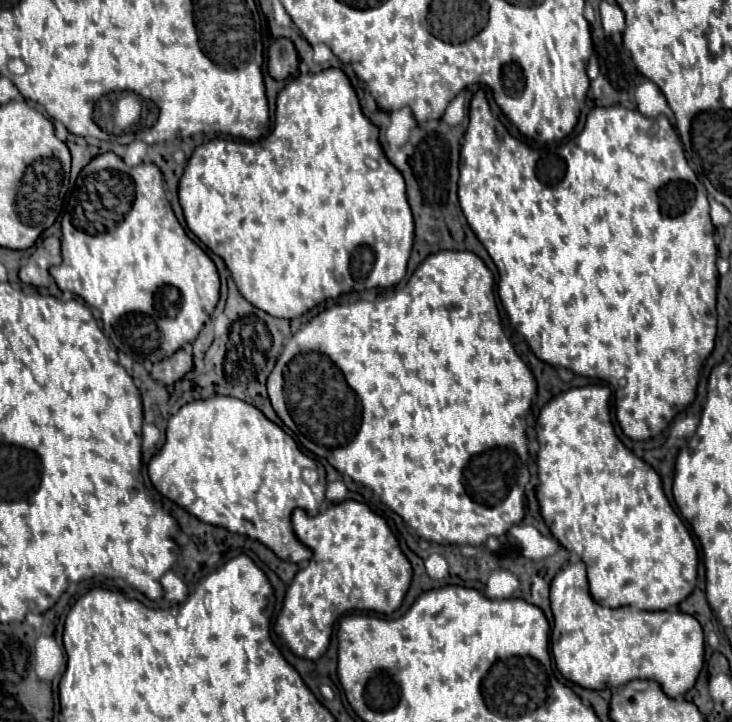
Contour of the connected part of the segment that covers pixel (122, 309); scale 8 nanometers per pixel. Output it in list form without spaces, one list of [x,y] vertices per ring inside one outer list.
[[[117,154],[95,156],[79,174],[73,188],[73,210],[63,212],[61,252],[63,262],[49,272],[61,290],[81,296],[101,312],[103,332],[113,346],[137,362],[159,362],[183,344],[193,342],[219,300],[219,274],[213,260],[185,234],[165,198],[165,182],[155,164],[127,166]]]

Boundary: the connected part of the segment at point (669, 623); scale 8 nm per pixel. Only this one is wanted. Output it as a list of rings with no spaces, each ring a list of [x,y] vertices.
[[[575,562],[557,572],[551,582],[551,612],[553,612],[553,632],[551,632],[551,652],[555,658],[557,670],[565,680],[587,688],[601,690],[619,684],[627,684],[631,680],[655,680],[669,698],[679,698],[687,690],[693,688],[701,668],[703,668],[703,630],[699,622],[681,612],[645,612],[633,606],[623,606],[617,610],[603,608],[593,602],[587,588],[585,564]]]

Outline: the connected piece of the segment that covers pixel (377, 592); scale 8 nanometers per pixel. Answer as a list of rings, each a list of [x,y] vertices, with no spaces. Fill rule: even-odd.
[[[345,500],[339,504],[331,504],[323,514],[317,516],[307,516],[303,510],[297,508],[291,516],[291,522],[295,536],[303,546],[307,546],[313,552],[313,556],[307,568],[299,570],[291,586],[287,588],[281,614],[275,620],[275,632],[295,656],[317,660],[327,650],[333,626],[345,612],[361,610],[361,612],[393,614],[401,606],[403,596],[411,582],[411,564],[401,552],[397,538],[389,530],[387,522],[361,502]]]

